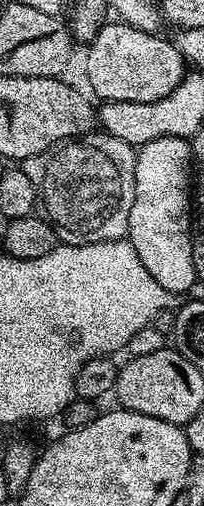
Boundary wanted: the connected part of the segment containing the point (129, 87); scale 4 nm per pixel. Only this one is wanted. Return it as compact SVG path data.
M106 22L88 44L85 75L98 100L114 103L154 103L173 94L187 74L187 64L176 42L160 39L157 33L140 31L130 23Z

